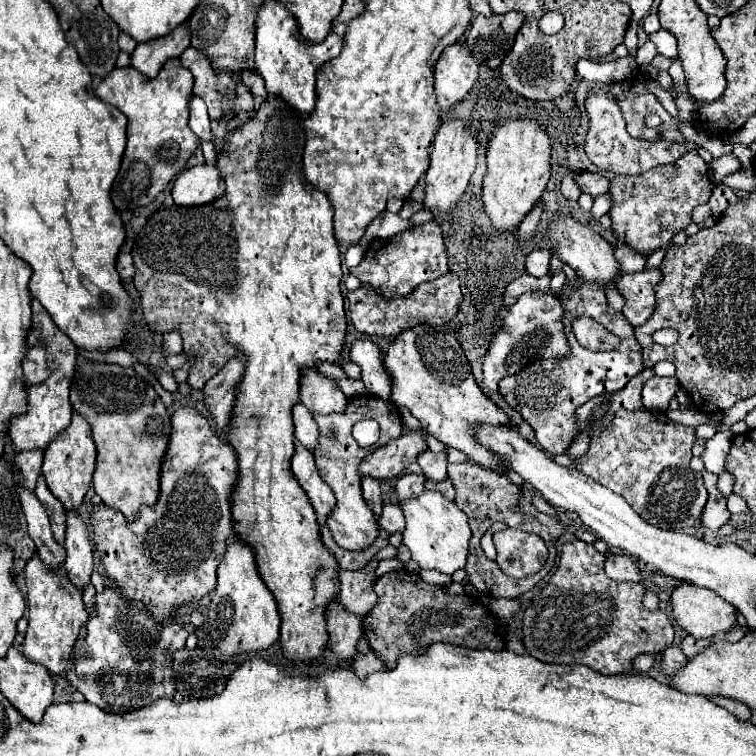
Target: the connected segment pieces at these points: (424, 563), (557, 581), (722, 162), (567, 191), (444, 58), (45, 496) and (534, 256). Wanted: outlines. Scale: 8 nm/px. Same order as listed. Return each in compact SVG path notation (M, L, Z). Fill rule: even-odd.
M424 490L420 496L400 502L400 508L406 516L404 544L408 546L412 560L418 562L420 568L438 570L450 576L466 566L470 526L466 514L452 500L448 500L442 492Z
M582 540L566 542L562 546L560 564L552 574L550 582L534 594L522 620L522 642L526 652L540 662L552 664L582 664L600 674L622 674L630 672L632 658L640 654L660 654L674 642L674 628L668 616L658 612L648 612L642 606L644 588L636 582L616 582L604 574L604 554L600 554L592 544Z
M720 156L720 158L714 158L714 162L710 164L708 176L714 184L720 184L726 174L732 174L736 170L740 170L740 162L736 156Z
M570 172L564 180L562 180L562 194L568 198L568 200L578 200L578 196L582 194L578 184L574 184L574 176L578 176L578 172Z
M464 44L448 46L434 68L434 92L440 110L450 110L470 98L470 90L478 78L478 64L470 58Z
M38 476L38 484L36 484L36 498L42 502L42 506L46 508L48 516L50 516L50 524L52 524L52 532L58 544L64 544L64 530L66 530L66 522L64 522L64 508L62 502L48 492L46 482L42 480L42 476Z
M536 248L532 250L528 256L526 256L526 272L530 276L536 276L536 278L542 278L550 272L550 250L548 248Z

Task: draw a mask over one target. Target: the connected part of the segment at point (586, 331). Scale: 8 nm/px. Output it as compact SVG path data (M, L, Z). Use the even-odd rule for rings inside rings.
M590 316L574 318L572 330L576 334L576 340L590 350L616 350L620 346L620 338L610 334L602 324L598 324Z

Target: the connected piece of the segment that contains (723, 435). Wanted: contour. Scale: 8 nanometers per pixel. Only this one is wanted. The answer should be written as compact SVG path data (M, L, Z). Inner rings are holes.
M720 430L704 444L704 452L700 458L704 462L704 468L712 472L714 476L722 476L726 470L726 456L730 450L730 440L732 440L732 432Z

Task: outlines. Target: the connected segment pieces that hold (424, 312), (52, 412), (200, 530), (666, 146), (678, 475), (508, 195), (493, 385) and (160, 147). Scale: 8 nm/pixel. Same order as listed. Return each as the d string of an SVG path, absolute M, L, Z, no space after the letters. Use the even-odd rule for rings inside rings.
M444 274L442 278L434 282L420 284L414 294L406 298L392 298L392 300L382 300L378 298L370 288L358 288L354 292L348 292L348 310L350 310L350 320L358 332L364 332L368 336L384 336L384 338L394 338L402 330L416 326L416 324L428 324L428 326L442 326L448 320L454 318L462 304L462 292L460 292L460 280L454 274Z
M34 298L32 300L32 328L26 334L26 346L36 348L40 344L46 348L46 362L48 362L50 376L46 378L46 388L32 388L32 390L26 388L26 394L28 394L26 414L12 416L12 420L10 420L10 438L18 452L34 450L34 448L44 450L70 424L70 414L72 414L72 406L68 400L68 388L70 388L70 380L74 376L78 348L66 334L62 334L58 330L58 326L50 318L50 314Z
M182 406L172 416L172 434L168 452L162 462L160 498L154 508L142 508L136 522L118 516L104 504L94 508L92 526L94 542L100 552L104 570L118 582L118 588L130 600L142 600L156 620L166 620L172 610L202 600L216 586L216 568L226 552L226 538L234 532L232 526L232 492L238 482L238 460L232 446L218 438L210 424L210 416L192 406Z
M590 90L588 100L586 100L586 110L590 116L590 130L586 136L586 154L588 158L602 170L610 170L614 174L626 174L626 176L636 176L644 174L650 168L664 166L664 164L674 164L684 152L697 150L699 146L692 142L686 144L676 144L676 142L646 142L646 140L634 140L626 128L624 128L624 118L614 102L614 98L604 92L604 90Z
M646 408L636 412L618 410L614 422L592 438L590 448L580 458L582 464L578 464L576 470L620 494L648 524L684 532L700 520L708 500L702 474L690 468L694 440L692 426L672 422L658 412ZM672 480L678 480L678 484L668 484Z
M532 118L508 120L496 132L490 142L488 172L484 176L482 200L486 214L490 214L492 226L496 230L512 232L530 214L530 210L540 200L550 178L550 140L544 128Z
M548 292L522 294L514 306L502 308L502 328L492 340L484 360L484 386L490 392L498 392L498 382L504 376L516 374L522 366L540 358L568 356L570 348L562 332L562 304Z
M180 58L168 60L162 70L158 72L158 76L154 80L142 76L136 68L114 68L96 88L96 96L102 102L108 102L112 106L116 106L126 118L128 118L128 146L122 158L122 168L120 174L112 186L112 200L114 206L124 212L124 210L138 210L146 204L150 204L166 186L168 182L180 174L188 162L188 158L194 154L194 150L200 144L200 138L190 130L188 126L188 104L192 98L192 84L194 78L190 74L188 68L182 66Z

